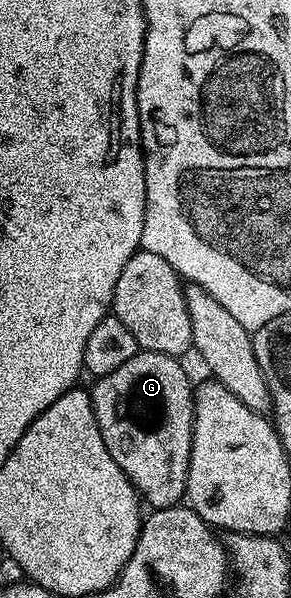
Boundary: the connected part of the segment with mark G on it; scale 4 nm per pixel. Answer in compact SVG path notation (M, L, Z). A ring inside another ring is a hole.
M140 351L89 389L97 427L113 463L125 471L152 510L180 504L187 492L195 399L193 381L187 378L183 363L169 355Z

